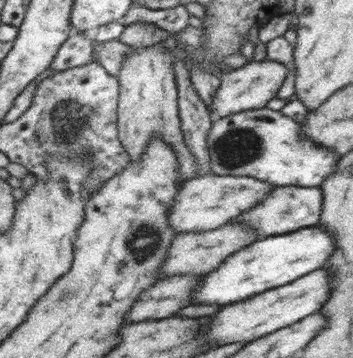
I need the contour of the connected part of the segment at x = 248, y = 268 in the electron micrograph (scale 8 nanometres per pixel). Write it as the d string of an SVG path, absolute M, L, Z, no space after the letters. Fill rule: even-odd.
M317 225L281 235L261 237L242 247L235 254L229 255L220 267L205 275L207 279L203 277L203 283L197 287L199 291L195 291L191 303L205 303L205 305L217 303L223 307L286 285L325 267L334 249L336 244L333 236Z

